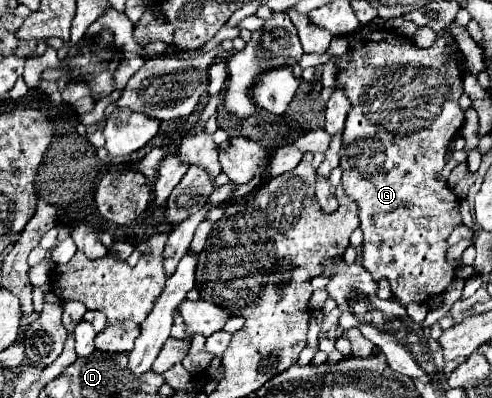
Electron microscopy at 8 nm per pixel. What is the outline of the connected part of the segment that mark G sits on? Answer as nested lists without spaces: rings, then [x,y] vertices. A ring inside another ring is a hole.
[[[365,23],[357,29],[357,33],[351,37],[351,41],[353,41],[353,45],[347,51],[347,55],[337,59],[337,83],[335,83],[335,87],[343,89],[349,103],[353,105],[349,115],[347,115],[347,123],[345,123],[345,131],[343,131],[343,147],[341,147],[343,179],[341,181],[343,181],[345,193],[353,201],[357,201],[357,205],[359,205],[359,219],[361,219],[361,231],[363,231],[363,267],[373,275],[375,281],[381,277],[387,277],[387,281],[391,283],[393,295],[401,305],[407,305],[411,301],[427,301],[429,297],[441,295],[445,291],[445,287],[455,279],[455,269],[445,261],[445,253],[447,253],[449,233],[457,225],[461,225],[459,201],[457,201],[455,193],[449,189],[449,185],[445,181],[437,181],[435,175],[439,171],[443,171],[443,167],[447,163],[447,145],[465,121],[465,113],[459,107],[459,97],[463,93],[463,71],[455,59],[443,57],[445,47],[447,47],[447,37],[439,37],[429,49],[423,49],[423,47],[417,47],[411,39],[407,39],[405,35],[401,35],[397,31],[389,31],[389,29],[375,31],[375,29],[371,29],[369,23]]]

